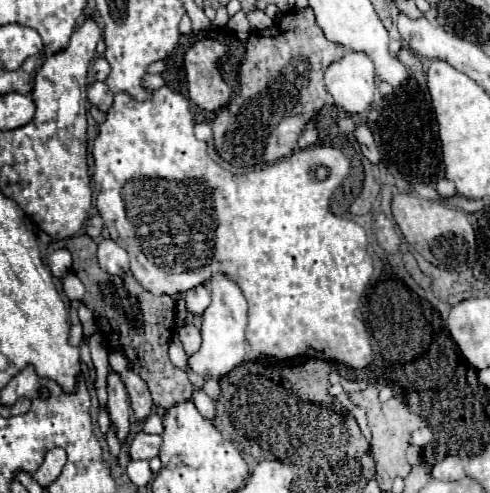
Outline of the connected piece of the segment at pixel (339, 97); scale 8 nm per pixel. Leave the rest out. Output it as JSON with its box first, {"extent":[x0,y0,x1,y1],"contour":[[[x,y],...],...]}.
{"extent":[325,51,377,115],"contour":[[[349,51],[325,71],[325,87],[335,101],[335,107],[351,115],[367,111],[377,89],[371,59],[365,53]]]}

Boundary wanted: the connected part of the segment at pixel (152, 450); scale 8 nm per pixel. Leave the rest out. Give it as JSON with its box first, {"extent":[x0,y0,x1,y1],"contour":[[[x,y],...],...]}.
{"extent":[129,433,161,461],"contour":[[[137,433],[129,445],[129,457],[131,461],[139,461],[139,459],[153,459],[159,455],[159,447],[161,447],[161,437],[159,435],[149,435],[149,433]]]}

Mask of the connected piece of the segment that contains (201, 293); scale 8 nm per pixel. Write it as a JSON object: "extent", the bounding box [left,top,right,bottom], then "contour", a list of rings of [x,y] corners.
{"extent":[185,285,211,315],"contour":[[[197,285],[185,293],[185,301],[187,301],[187,309],[191,313],[201,315],[211,303],[211,293],[209,293],[207,285]]]}

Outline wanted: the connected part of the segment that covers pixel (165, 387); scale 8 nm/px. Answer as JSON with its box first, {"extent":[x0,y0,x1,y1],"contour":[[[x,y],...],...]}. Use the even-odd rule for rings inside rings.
{"extent":[65,235,193,407],"contour":[[[77,235],[71,237],[65,245],[69,253],[73,255],[73,271],[85,285],[85,297],[83,303],[95,313],[99,319],[99,329],[103,331],[107,343],[111,347],[121,345],[125,349],[125,355],[129,357],[129,363],[133,365],[133,371],[141,375],[149,389],[153,403],[157,407],[173,407],[181,401],[191,399],[193,385],[185,371],[173,367],[169,361],[169,337],[171,329],[175,327],[175,303],[169,295],[155,297],[153,293],[145,291],[141,283],[133,277],[131,271],[125,275],[109,275],[105,273],[97,263],[97,243],[89,235]]]}

